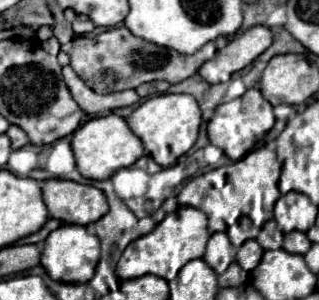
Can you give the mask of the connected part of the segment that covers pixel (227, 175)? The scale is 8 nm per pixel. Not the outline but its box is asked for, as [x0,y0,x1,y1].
[177,147,281,247]

